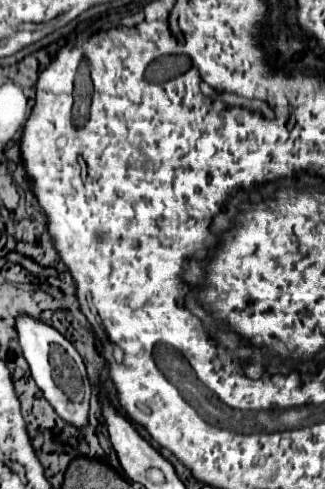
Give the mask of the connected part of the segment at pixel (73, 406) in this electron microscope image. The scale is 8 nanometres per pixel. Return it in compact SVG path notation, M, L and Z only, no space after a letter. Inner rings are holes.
M20 316L16 322L18 328L18 340L24 352L26 362L30 364L32 370L32 378L38 384L38 388L42 390L44 398L52 404L52 408L56 410L56 414L70 426L82 430L88 426L88 410L90 410L90 396L92 396L92 386L90 380L86 376L86 368L84 362L80 358L80 354L76 352L76 348L52 326L34 320L30 316ZM54 352L64 352L64 356L68 358L68 364L56 364L52 362Z

